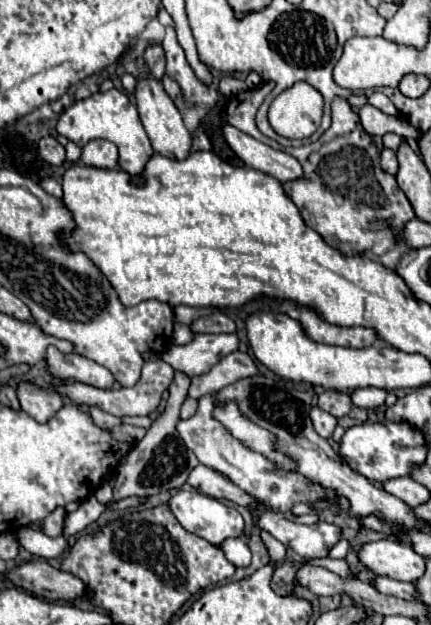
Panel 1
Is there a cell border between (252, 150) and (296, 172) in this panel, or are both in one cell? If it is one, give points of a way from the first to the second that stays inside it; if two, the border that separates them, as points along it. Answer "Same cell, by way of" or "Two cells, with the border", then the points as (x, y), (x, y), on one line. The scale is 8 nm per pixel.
Same cell, by way of (295, 165)

